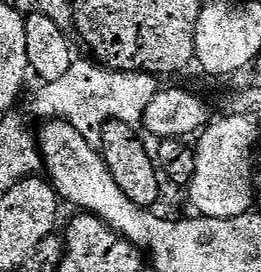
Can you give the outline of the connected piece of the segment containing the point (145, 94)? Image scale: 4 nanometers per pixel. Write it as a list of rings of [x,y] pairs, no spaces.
[[[90,59],[88,61],[77,60],[74,65],[74,75],[77,75],[79,85],[74,86],[73,89],[68,87],[69,82],[63,78],[56,82],[45,82],[35,90],[34,95],[42,97],[40,105],[42,105],[42,109],[52,111],[52,118],[68,119],[71,125],[84,133],[91,141],[97,139],[98,136],[100,138],[103,136],[104,129],[103,127],[101,129],[99,125],[104,121],[105,123],[118,121],[133,127],[137,126],[138,122],[143,122],[148,105],[162,89],[161,83],[158,83],[159,78],[155,74],[138,71],[113,71]]]

